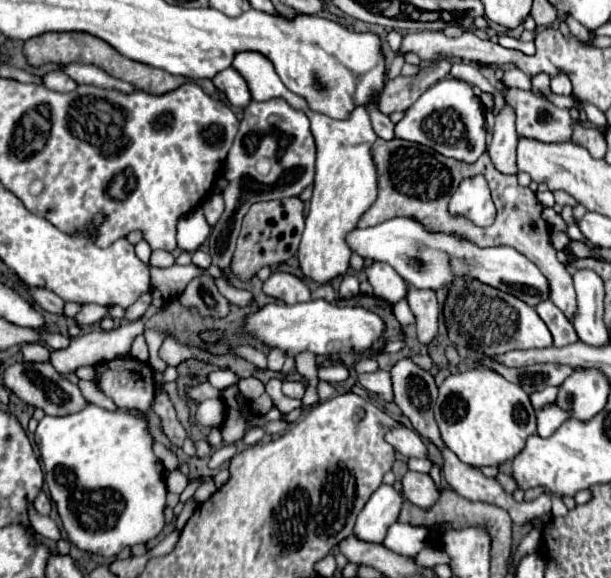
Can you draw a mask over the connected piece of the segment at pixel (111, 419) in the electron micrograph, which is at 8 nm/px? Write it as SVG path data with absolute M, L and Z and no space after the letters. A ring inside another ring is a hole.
M88 403L86 409L70 413L66 417L46 415L36 433L36 445L40 449L44 479L48 483L50 497L54 499L62 525L68 539L82 551L96 553L102 557L114 557L124 547L138 543L148 543L164 527L164 507L166 507L166 479L160 459L156 459L152 445L154 437L148 431L148 421L140 413L132 411L106 411L98 405Z

